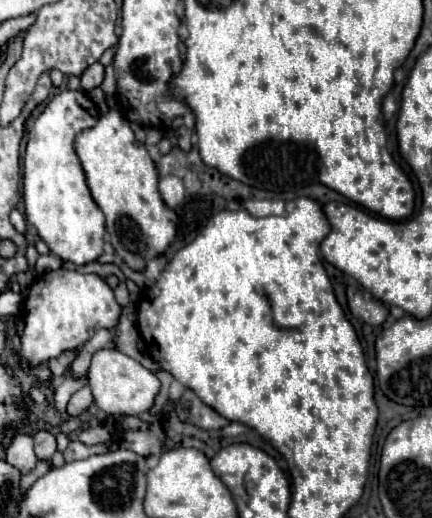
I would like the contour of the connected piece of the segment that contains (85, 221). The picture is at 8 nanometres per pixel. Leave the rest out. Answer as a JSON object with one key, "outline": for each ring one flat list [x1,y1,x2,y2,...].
{"outline":[[62,90,56,94,28,132,24,154,24,206,26,220,38,230,50,252,76,266,102,256,106,222,102,210,92,200,82,164,74,152,74,138,98,122,98,110,86,92]]}

